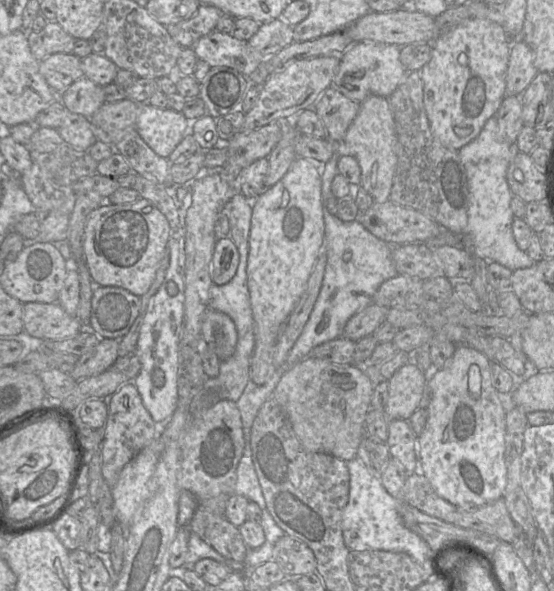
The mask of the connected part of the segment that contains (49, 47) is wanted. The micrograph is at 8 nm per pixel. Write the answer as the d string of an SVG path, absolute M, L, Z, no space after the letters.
M51 21L39 31L28 31L27 40L33 56L41 61L55 53L72 53L76 39Z

